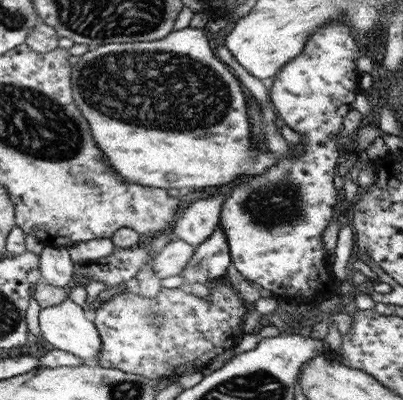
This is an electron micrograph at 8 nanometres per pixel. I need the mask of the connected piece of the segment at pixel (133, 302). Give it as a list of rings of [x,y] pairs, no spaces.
[[[220,282],[213,283],[209,296],[205,297],[195,296],[180,287],[162,287],[155,298],[134,293],[117,294],[95,311],[94,324],[102,338],[103,348],[97,355],[98,360],[92,363],[139,374],[149,380],[162,376],[175,380],[183,372],[205,367],[213,358],[235,345],[243,335],[243,320],[250,310],[233,287]]]

